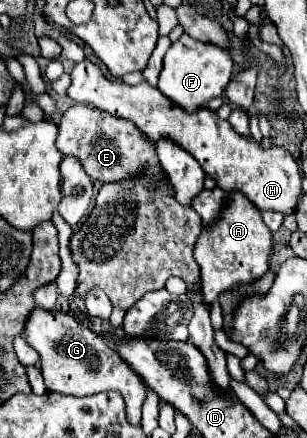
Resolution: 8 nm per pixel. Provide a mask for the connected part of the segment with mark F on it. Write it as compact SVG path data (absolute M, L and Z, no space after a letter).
M183 33L181 39L175 41L165 55L165 63L157 87L179 107L187 111L195 111L209 99L223 95L227 83L231 81L231 73L233 73L233 59L223 47L197 41Z

